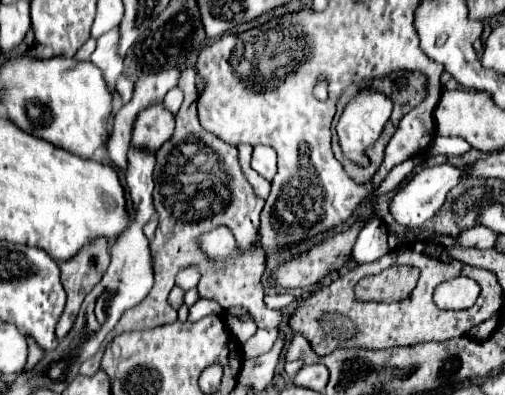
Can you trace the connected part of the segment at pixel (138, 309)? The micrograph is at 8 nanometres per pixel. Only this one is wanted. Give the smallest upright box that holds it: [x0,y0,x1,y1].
[106,69,282,339]

